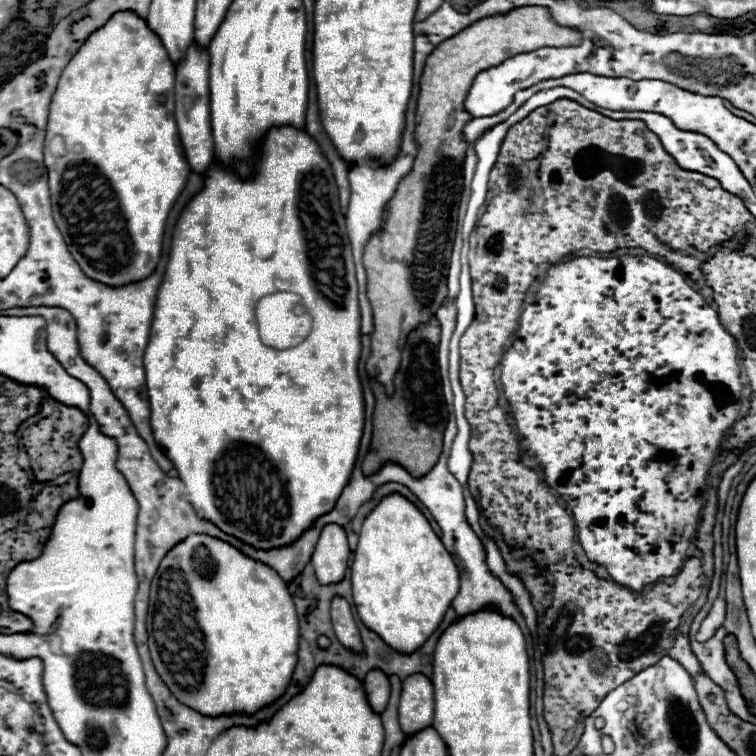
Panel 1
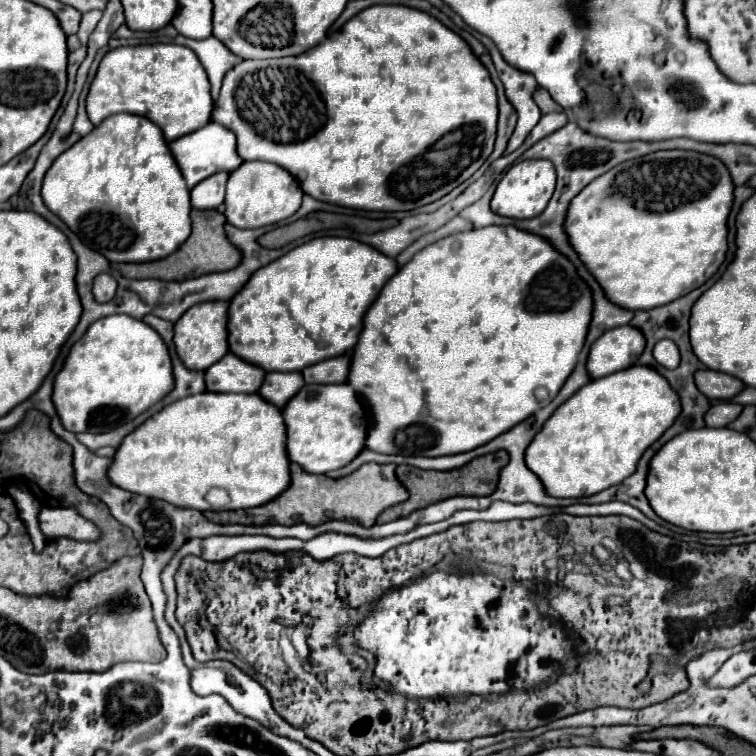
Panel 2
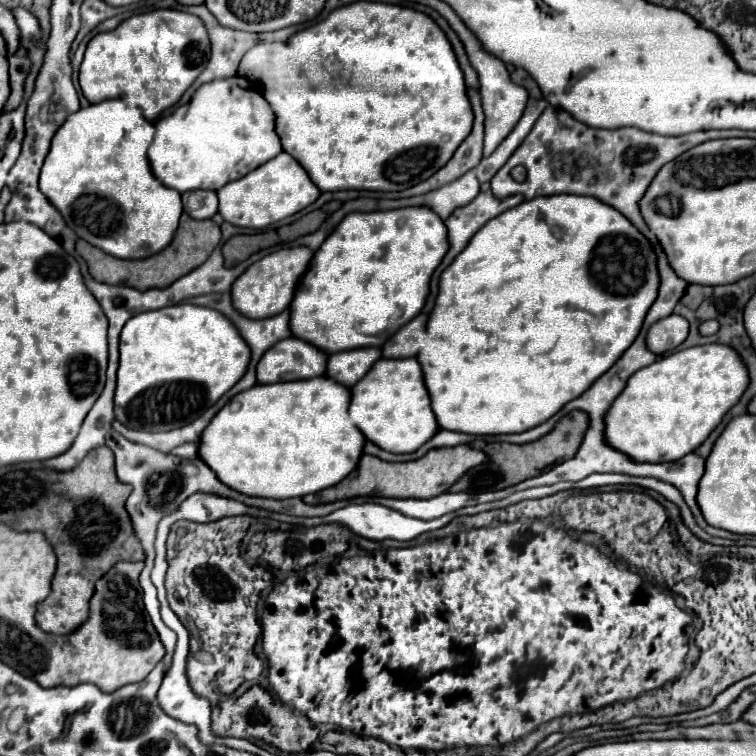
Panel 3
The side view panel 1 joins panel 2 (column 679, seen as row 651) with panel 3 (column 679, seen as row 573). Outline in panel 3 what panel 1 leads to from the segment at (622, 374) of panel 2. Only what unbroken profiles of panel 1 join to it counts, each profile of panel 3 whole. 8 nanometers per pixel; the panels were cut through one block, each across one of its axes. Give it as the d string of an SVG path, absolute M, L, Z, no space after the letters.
M704 344L662 356L656 364L630 376L624 392L614 400L606 416L608 444L632 460L678 460L710 436L724 414L742 398L748 384L748 366L728 344Z

